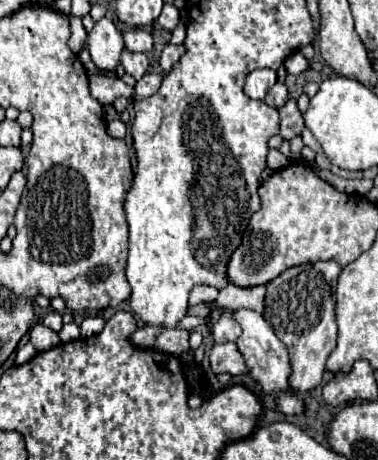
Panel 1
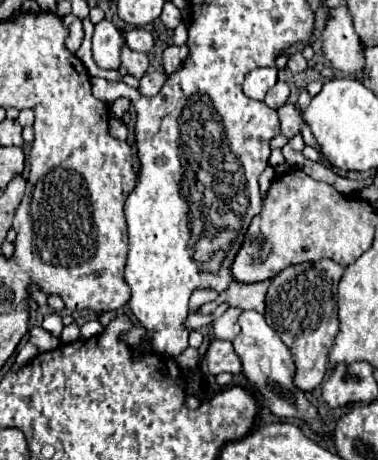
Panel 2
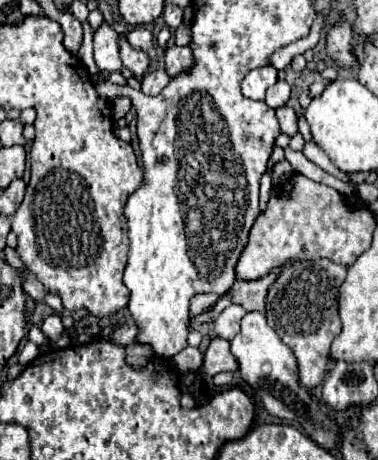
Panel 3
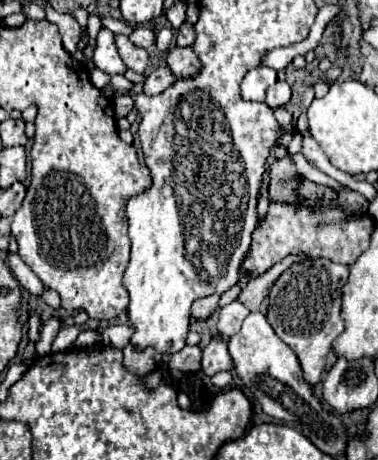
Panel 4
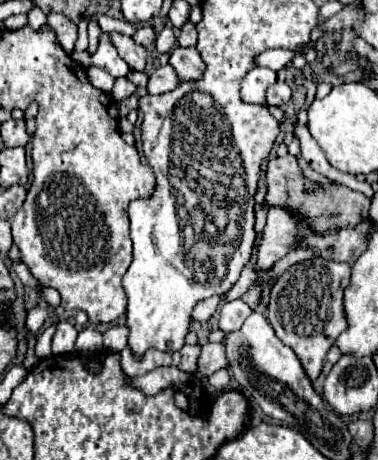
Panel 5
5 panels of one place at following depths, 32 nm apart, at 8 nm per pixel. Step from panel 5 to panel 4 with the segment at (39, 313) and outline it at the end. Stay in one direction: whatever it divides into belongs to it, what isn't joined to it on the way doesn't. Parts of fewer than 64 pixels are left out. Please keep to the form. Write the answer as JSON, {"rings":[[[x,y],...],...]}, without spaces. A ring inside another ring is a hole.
{"rings":[[[38,312],[30,314],[30,318],[28,318],[28,336],[30,336],[32,342],[36,342],[40,338],[40,326],[42,326],[40,314]]]}

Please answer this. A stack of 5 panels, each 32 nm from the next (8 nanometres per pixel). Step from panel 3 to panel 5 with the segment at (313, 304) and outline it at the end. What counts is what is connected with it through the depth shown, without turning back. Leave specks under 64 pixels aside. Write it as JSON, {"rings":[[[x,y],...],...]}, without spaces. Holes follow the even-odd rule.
{"rings":[[[314,258],[290,266],[272,286],[268,322],[276,336],[296,352],[310,380],[320,376],[328,350],[340,332],[348,328],[348,320],[344,316],[344,288],[350,284],[350,272],[350,264]]]}

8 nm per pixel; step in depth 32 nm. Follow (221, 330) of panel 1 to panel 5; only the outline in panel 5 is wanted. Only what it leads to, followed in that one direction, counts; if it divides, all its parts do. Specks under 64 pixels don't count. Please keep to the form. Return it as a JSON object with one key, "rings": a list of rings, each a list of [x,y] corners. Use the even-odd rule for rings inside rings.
{"rings":[[[232,300],[224,302],[220,308],[220,330],[224,332],[234,332],[242,326],[242,322],[252,314],[252,308],[244,300]]]}

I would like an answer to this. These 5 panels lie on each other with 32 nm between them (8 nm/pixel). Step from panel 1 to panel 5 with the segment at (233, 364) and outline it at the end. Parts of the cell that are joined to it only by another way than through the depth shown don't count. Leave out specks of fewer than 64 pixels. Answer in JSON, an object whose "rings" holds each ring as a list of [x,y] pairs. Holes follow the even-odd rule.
{"rings":[[[204,344],[202,352],[198,356],[198,368],[196,374],[210,376],[220,368],[226,368],[228,360],[224,356],[224,344]]]}

